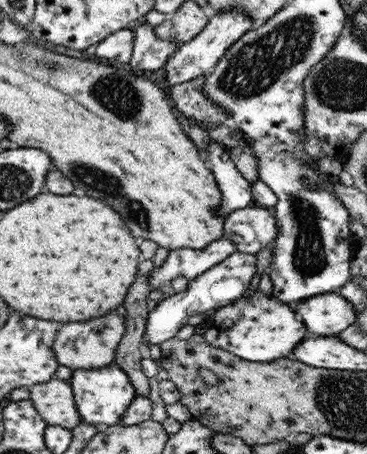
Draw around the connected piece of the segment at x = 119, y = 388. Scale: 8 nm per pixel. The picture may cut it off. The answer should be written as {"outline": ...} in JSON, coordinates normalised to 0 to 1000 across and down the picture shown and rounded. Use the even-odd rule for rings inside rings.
{"outline":[[[319,802],[275,813],[207,813],[185,839],[196,852],[207,896],[226,932],[248,936],[311,938],[327,932],[332,914],[362,885],[373,868],[357,848],[349,826]]]}

